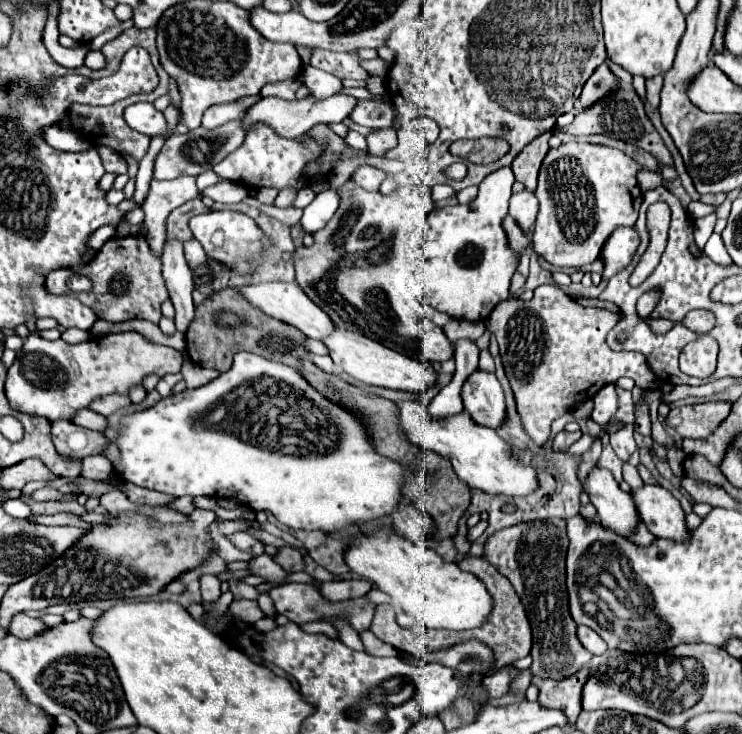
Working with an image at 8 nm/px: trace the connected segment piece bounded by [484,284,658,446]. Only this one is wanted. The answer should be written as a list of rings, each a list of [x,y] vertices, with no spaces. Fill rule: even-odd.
[[[538,286],[530,302],[504,300],[488,316],[486,330],[490,330],[498,344],[506,376],[512,384],[516,404],[530,438],[542,446],[552,436],[550,424],[566,414],[566,408],[578,400],[592,396],[604,384],[614,384],[618,378],[628,376],[640,386],[656,388],[658,380],[648,366],[642,352],[614,352],[606,344],[608,332],[620,322],[622,314],[582,306],[562,288]]]

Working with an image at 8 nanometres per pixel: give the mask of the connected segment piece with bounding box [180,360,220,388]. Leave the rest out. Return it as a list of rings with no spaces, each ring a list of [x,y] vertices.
[[[186,360],[184,362],[184,366],[182,366],[182,376],[184,376],[184,380],[186,380],[186,386],[188,388],[198,388],[198,386],[204,386],[204,384],[208,384],[210,380],[214,380],[214,378],[218,378],[220,376],[220,372],[218,370],[212,370],[212,368],[202,368],[202,366],[198,366],[198,364],[194,364],[194,362],[190,362],[190,360]]]

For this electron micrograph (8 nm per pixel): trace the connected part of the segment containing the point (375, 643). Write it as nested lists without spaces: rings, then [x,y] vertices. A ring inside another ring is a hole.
[[[366,630],[364,634],[360,634],[360,640],[362,640],[366,652],[372,654],[372,656],[396,656],[398,654],[394,646],[388,646],[386,642],[378,640],[370,630]]]

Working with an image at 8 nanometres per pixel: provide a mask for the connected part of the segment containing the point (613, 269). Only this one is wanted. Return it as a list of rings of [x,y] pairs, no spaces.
[[[618,226],[606,240],[602,248],[602,260],[604,260],[604,278],[612,278],[612,274],[618,274],[624,270],[632,256],[636,254],[640,246],[640,236],[636,234],[634,226]]]

